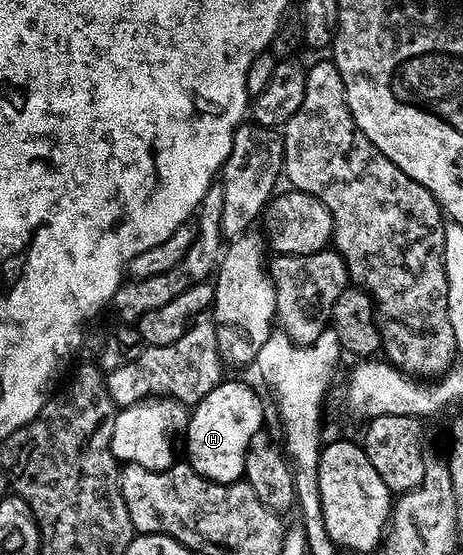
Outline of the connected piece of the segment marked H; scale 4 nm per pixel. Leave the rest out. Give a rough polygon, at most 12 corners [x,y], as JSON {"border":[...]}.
{"border":[[220,381],[190,408],[186,462],[214,483],[244,478],[263,403]]}

